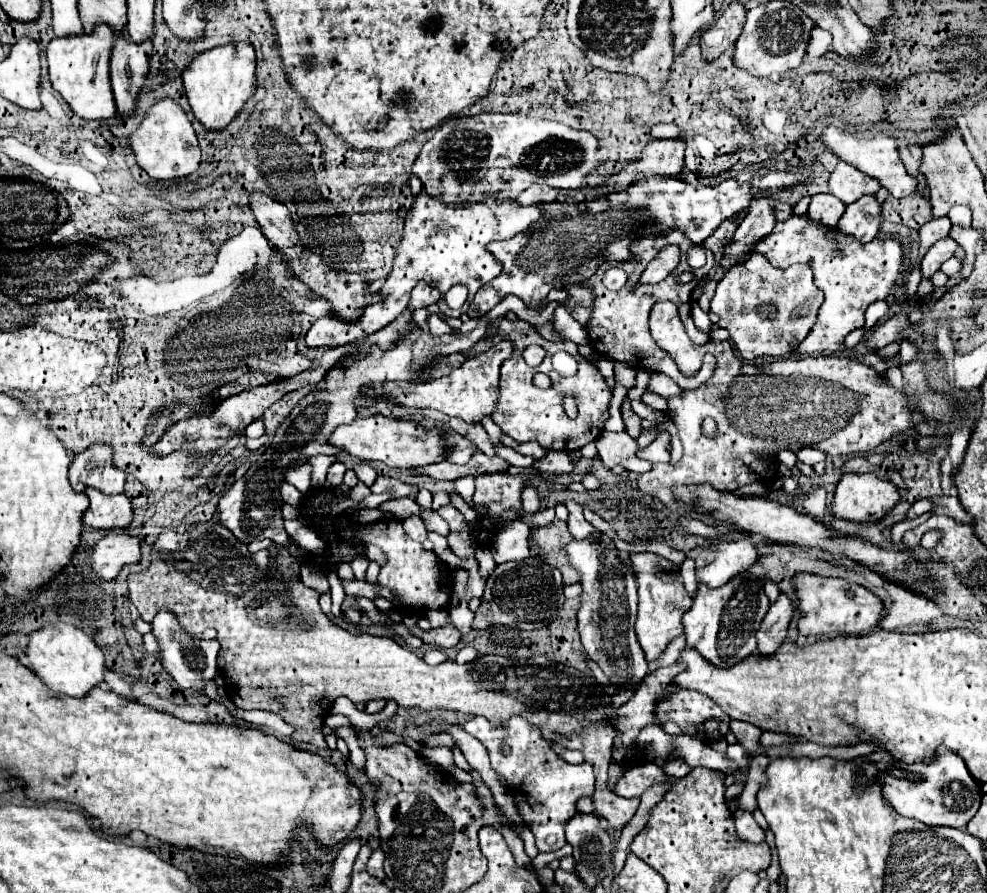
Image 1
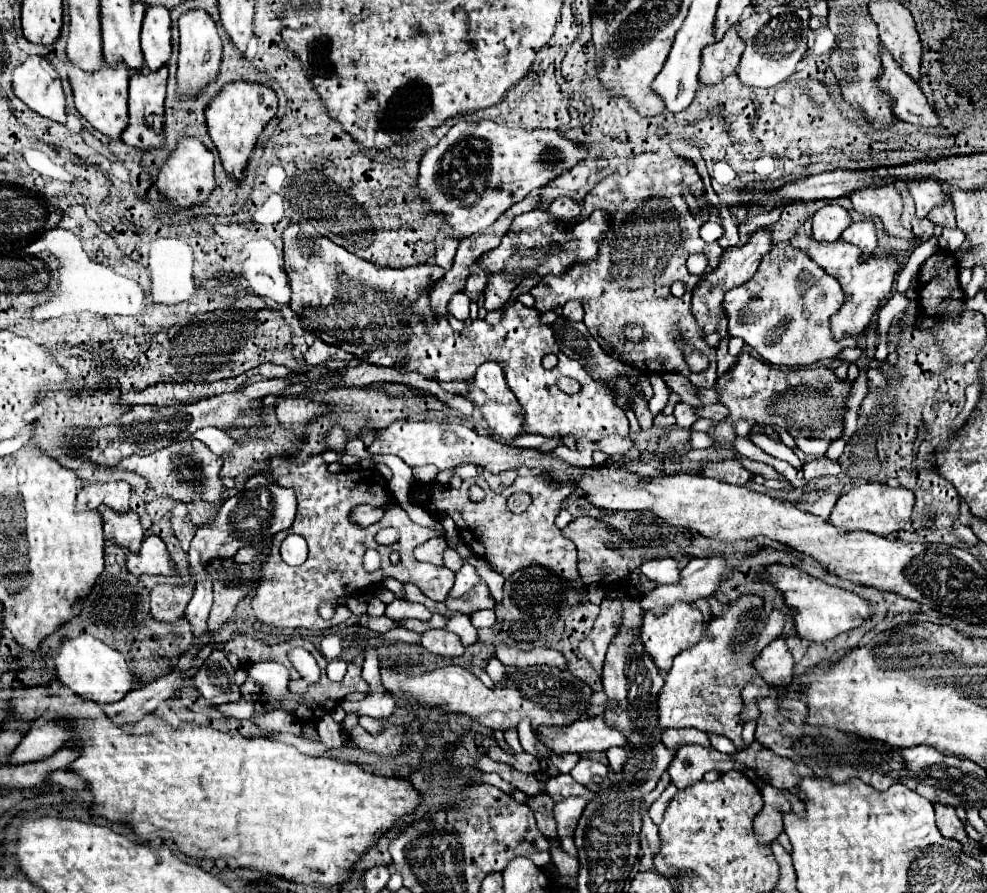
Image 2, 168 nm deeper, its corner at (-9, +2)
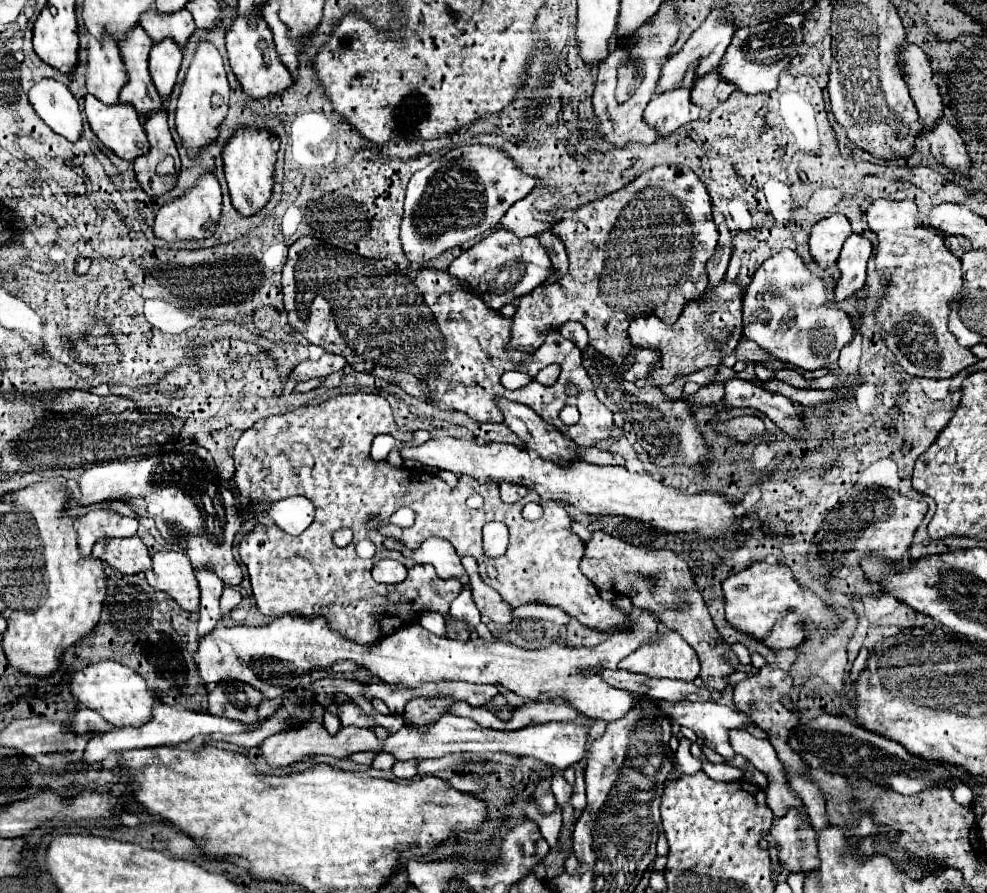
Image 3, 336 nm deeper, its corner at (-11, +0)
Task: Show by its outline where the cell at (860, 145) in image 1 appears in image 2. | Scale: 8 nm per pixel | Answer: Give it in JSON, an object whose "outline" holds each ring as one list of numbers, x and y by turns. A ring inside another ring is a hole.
{"outline":[[907,181,905,183,917,205,917,217,923,219,937,205,943,205,943,185,937,181]]}

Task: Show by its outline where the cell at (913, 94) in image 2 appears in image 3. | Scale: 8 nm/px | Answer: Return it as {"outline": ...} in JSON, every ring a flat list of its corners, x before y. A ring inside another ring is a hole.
{"outline":[[941,117,941,123,937,123,937,127,933,127,933,131,925,131,925,125,923,125,921,137,925,141,929,141,931,155,939,163,943,163,949,169,959,171,959,173,967,173,969,171,967,149,963,145,957,129,945,117]]}

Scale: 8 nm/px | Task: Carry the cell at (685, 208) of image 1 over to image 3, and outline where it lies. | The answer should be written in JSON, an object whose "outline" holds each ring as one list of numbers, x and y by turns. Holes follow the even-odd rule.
{"outline":[[497,229,471,249,463,251,449,265,449,273,467,281,489,309,499,311,503,305,541,285,549,275,555,273,555,267,549,259,549,251,541,245,537,235,519,239,509,229]]}

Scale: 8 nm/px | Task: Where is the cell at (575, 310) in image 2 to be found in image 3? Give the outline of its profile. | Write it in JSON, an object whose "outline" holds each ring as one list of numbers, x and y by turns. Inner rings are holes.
{"outline":[[563,323,561,335,571,339,581,351,583,351,583,347,587,347,589,339,587,339,587,331,585,331,585,327,581,327,581,323]]}

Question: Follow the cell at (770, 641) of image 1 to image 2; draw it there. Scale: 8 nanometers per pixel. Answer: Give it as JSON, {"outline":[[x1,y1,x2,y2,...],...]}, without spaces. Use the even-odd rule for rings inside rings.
{"outline":[[781,637,771,641,753,661,757,675,775,691,779,699,789,691,789,685,793,683,793,665,793,655]]}

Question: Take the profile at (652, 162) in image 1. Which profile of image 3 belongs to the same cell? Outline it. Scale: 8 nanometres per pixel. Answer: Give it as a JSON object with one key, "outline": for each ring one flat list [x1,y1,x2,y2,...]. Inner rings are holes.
{"outline":[[659,165,637,179,633,179,629,185,619,189,617,193,605,195,603,199,589,201,575,209,567,219,561,219,555,227,553,233,563,241,567,255,569,255,569,271,563,275,555,285,541,285,535,287,531,293,517,297,513,305,517,305,517,313,513,315,513,335,509,341,509,349,525,349,525,351,535,351,543,339,545,331,549,327,559,329,565,321,575,319,581,321,587,331,589,331,589,343,601,351,601,355,611,357,619,367,623,367,623,361,627,357,633,357,635,363,629,369,623,369,623,375,627,381,637,381,645,379,649,371,657,365,657,359,661,359,659,351,649,351,649,349,637,349,629,343,627,339,627,323,635,317,645,317,645,315,657,315,663,323,673,325,683,307,697,299,707,287,707,271,705,263,711,259,717,247,717,227,711,215,711,203,709,203,709,193,701,179,689,169,681,165],[625,219,630,226,646,227,665,223,661,231,625,231],[675,225,685,227,689,235,675,235]]}

